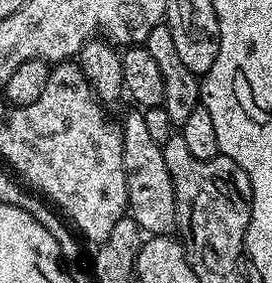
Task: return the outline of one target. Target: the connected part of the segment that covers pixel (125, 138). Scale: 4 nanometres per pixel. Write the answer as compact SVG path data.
M133 110L120 120L122 129L122 161L128 186L128 215L150 236L164 236L175 231L178 215L174 201L172 174L164 163L162 145L150 137L142 112Z

